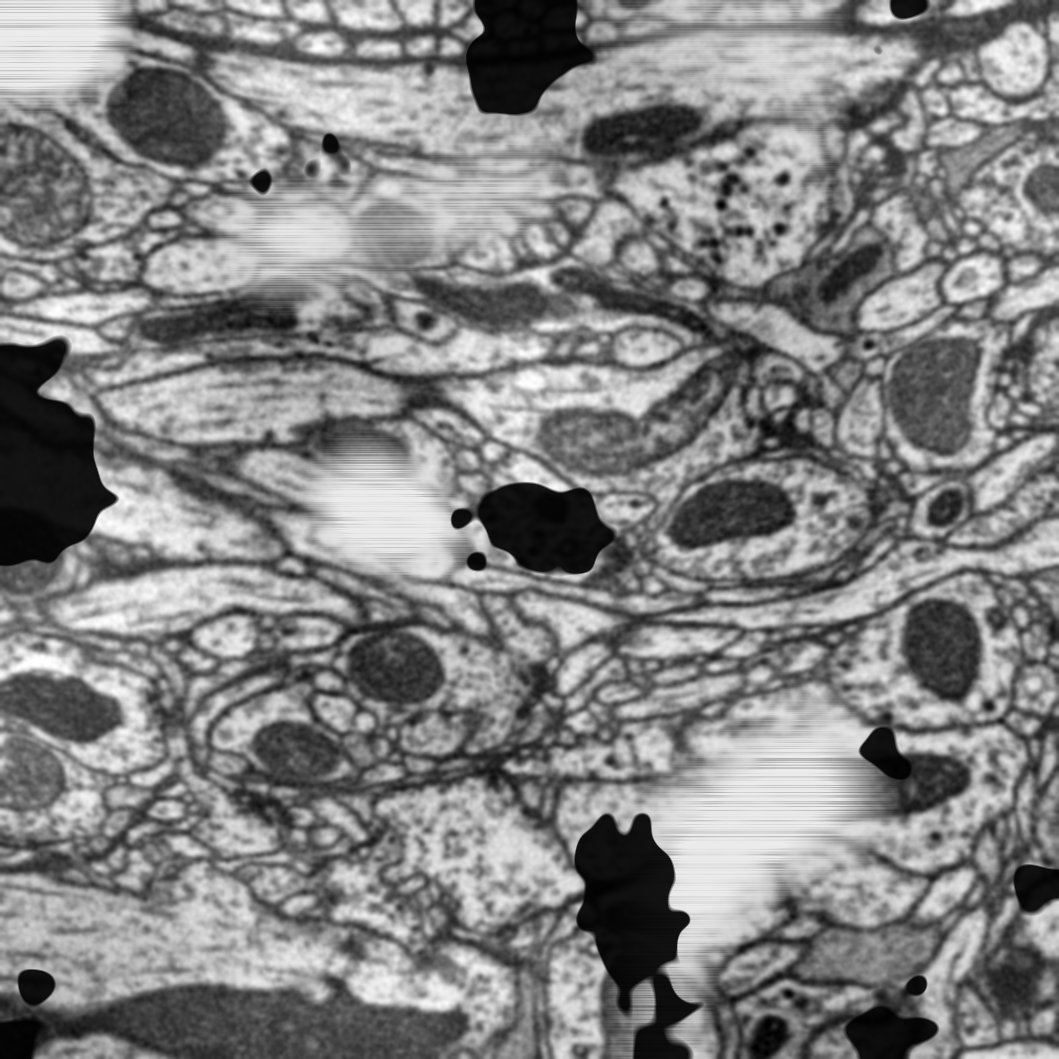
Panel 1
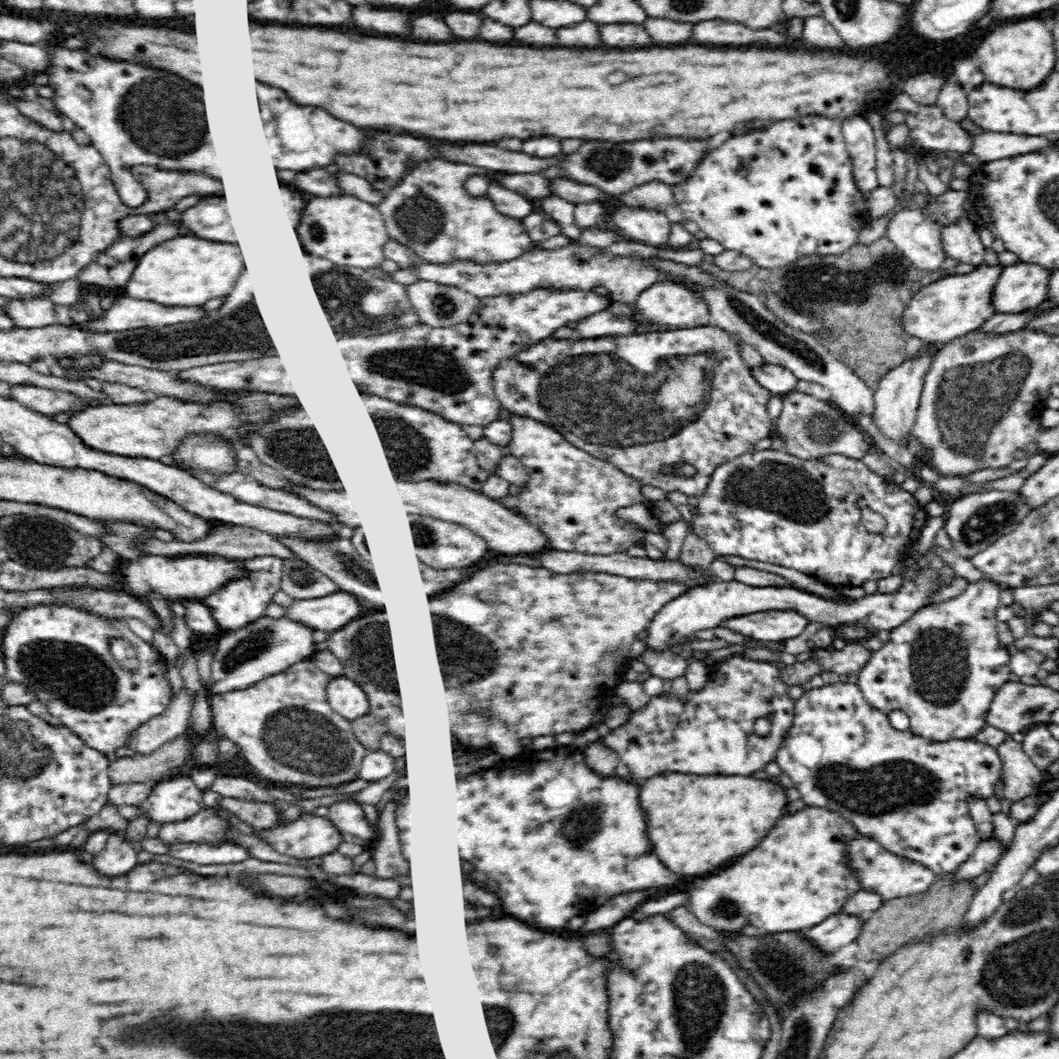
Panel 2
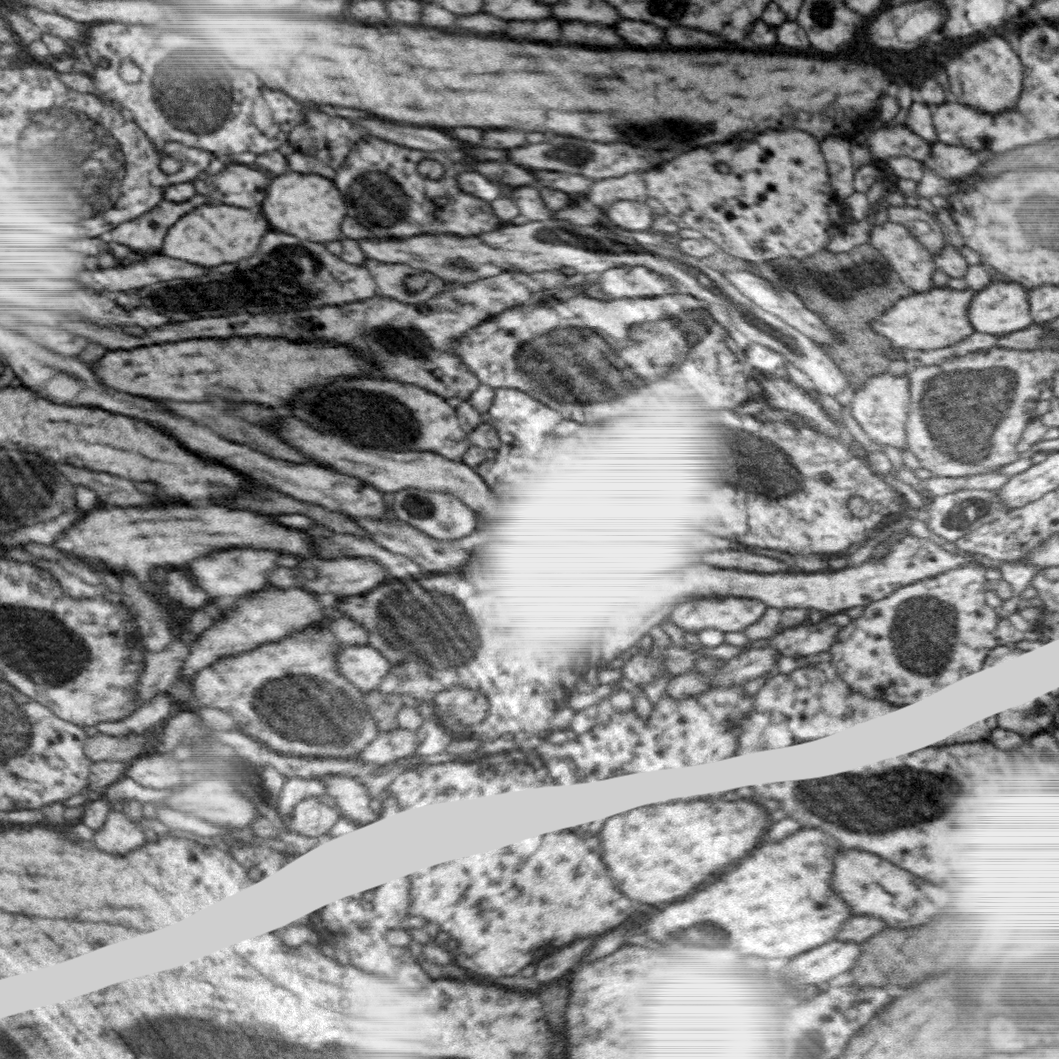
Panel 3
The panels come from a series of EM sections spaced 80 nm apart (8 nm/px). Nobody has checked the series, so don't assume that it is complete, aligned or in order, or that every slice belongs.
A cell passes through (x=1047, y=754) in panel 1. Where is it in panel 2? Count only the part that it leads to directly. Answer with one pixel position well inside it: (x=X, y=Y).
(x=1040, y=746)

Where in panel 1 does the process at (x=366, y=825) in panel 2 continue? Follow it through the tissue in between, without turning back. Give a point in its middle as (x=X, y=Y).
(x=336, y=814)

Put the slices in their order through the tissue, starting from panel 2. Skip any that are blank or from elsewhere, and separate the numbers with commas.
2, 3, 1

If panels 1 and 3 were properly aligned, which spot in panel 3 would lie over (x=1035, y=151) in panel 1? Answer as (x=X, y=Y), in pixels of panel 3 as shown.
(x=1021, y=182)

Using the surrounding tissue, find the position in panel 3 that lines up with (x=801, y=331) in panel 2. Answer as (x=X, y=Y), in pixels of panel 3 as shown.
(x=781, y=318)

